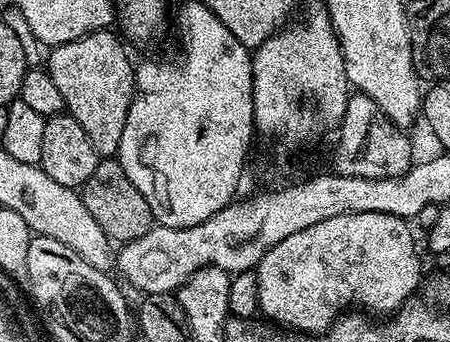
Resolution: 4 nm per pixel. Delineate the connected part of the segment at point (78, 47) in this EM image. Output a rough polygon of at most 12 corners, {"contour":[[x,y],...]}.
{"contour":[[110,28],[49,51],[65,113],[117,155],[135,63]]}

